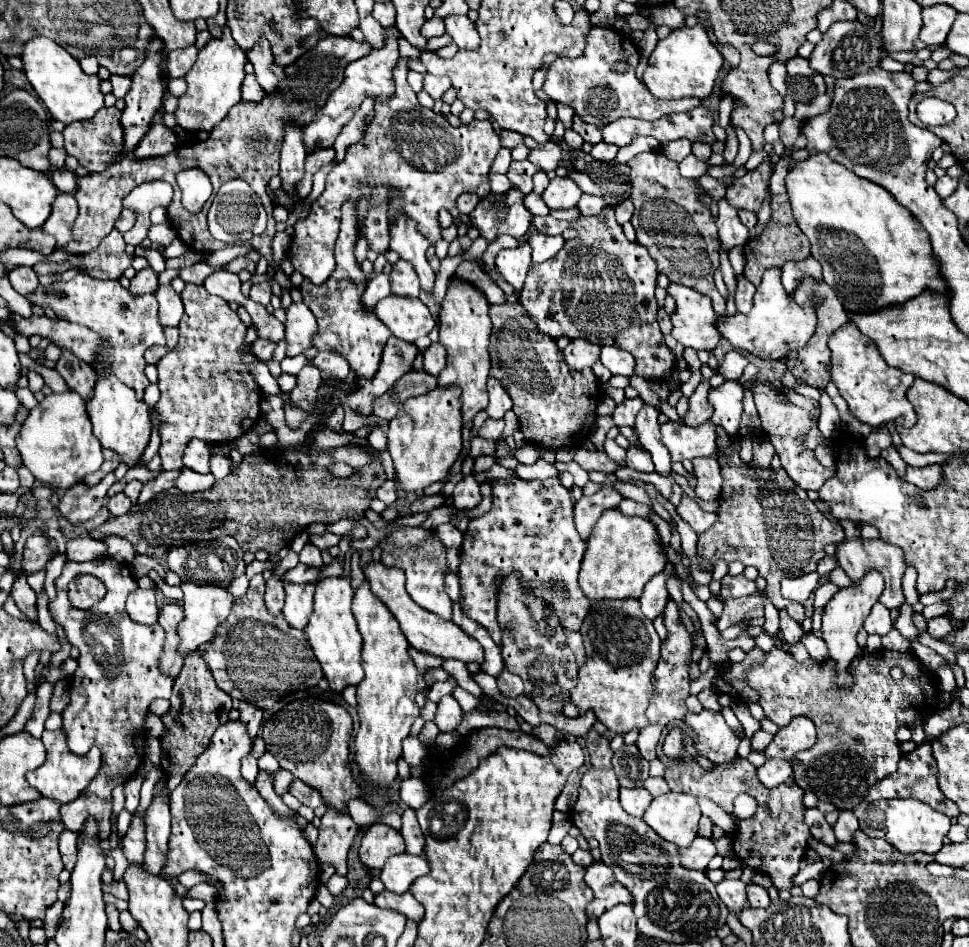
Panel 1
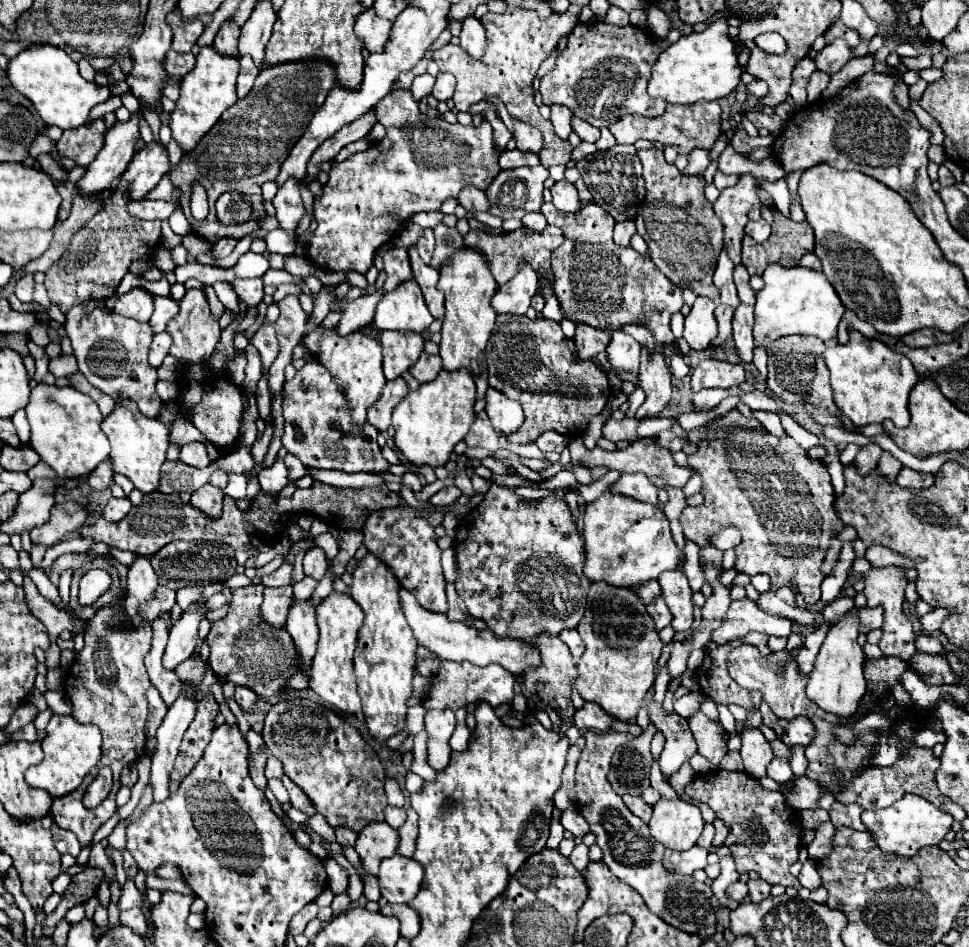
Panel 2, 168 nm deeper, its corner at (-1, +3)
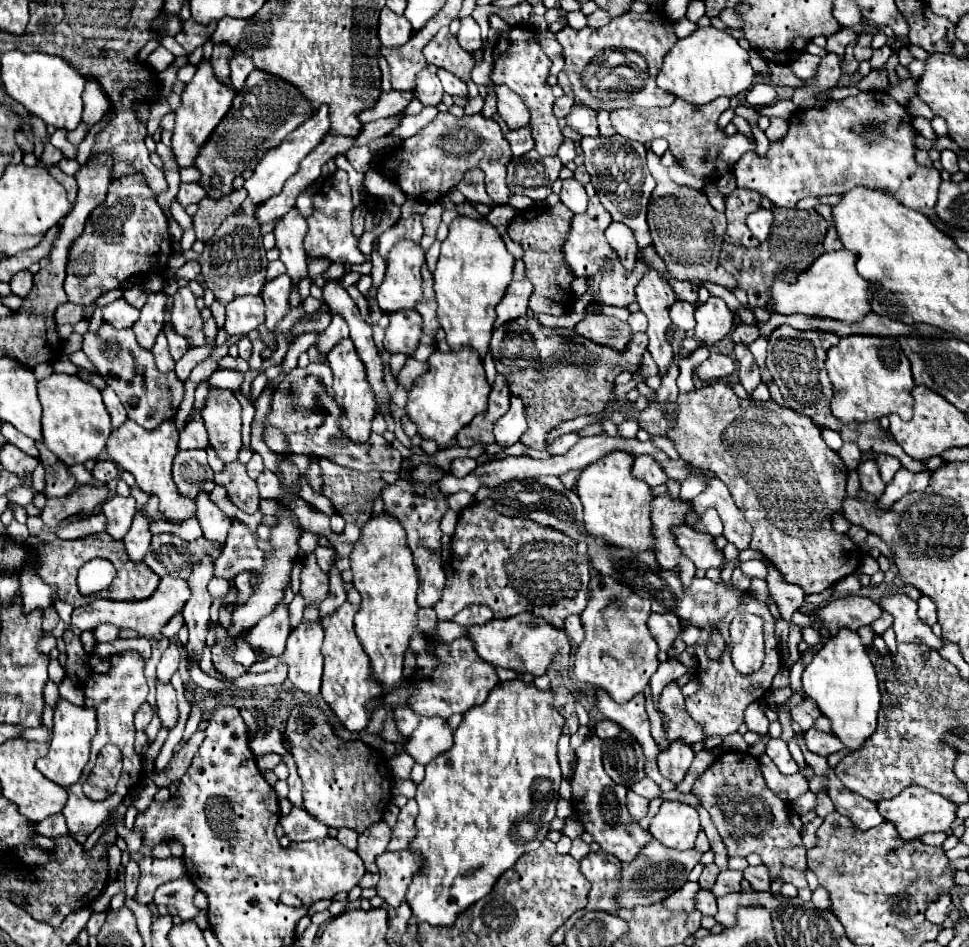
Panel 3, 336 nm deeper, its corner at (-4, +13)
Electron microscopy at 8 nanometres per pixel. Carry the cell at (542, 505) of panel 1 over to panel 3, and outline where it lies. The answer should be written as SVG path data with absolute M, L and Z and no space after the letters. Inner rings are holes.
M490 499L474 501L464 511L460 511L460 519L454 533L452 543L452 559L448 561L450 575L446 577L446 587L442 591L442 599L434 605L434 611L440 621L450 621L458 611L466 605L478 603L486 605L494 611L494 619L508 619L518 613L530 611L534 615L544 617L550 625L562 629L564 619L574 613L582 613L588 601L588 581L590 581L590 565L582 555L576 553L576 543L548 527L542 527L534 521L520 517L504 517L492 507Z

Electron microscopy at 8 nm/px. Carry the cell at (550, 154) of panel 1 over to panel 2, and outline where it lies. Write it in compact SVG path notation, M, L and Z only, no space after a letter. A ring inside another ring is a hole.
M513 121L513 125L515 125L513 137L517 141L517 149L519 151L531 151L531 153L539 155L539 151L543 149L543 137L541 137L541 133L535 127L525 125L521 121Z

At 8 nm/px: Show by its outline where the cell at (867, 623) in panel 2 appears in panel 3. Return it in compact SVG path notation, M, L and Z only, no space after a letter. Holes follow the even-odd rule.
M850 595L844 599L836 599L828 603L826 607L814 609L828 629L830 635L836 635L840 627L848 627L850 631L856 631L862 625L870 625L874 619L882 615L882 609L868 597Z

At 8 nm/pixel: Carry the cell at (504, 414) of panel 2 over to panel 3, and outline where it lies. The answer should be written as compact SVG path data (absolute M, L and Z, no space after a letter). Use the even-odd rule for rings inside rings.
M520 397L510 399L508 413L496 421L494 425L494 437L500 447L510 447L518 443L520 435L526 431L526 417L524 417L524 403Z

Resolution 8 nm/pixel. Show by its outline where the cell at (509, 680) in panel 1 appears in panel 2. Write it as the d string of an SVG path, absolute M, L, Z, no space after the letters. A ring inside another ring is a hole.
M441 661L441 667L437 671L437 675L433 677L433 685L431 685L431 695L423 701L425 709L459 709L467 703L473 701L487 701L493 707L507 703L513 699L517 677L509 671L505 671L501 665L487 665L487 667L475 667L471 663L449 663L449 661ZM463 685L463 687L461 687ZM461 687L461 691L459 691Z

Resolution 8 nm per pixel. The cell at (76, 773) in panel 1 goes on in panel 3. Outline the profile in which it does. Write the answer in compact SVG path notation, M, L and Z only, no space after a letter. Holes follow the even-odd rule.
M60 699L54 711L54 737L50 741L50 751L44 759L38 759L36 769L46 779L58 783L60 787L74 785L80 779L84 765L88 763L90 741L94 735L96 735L96 711L88 707L76 707L70 701Z

